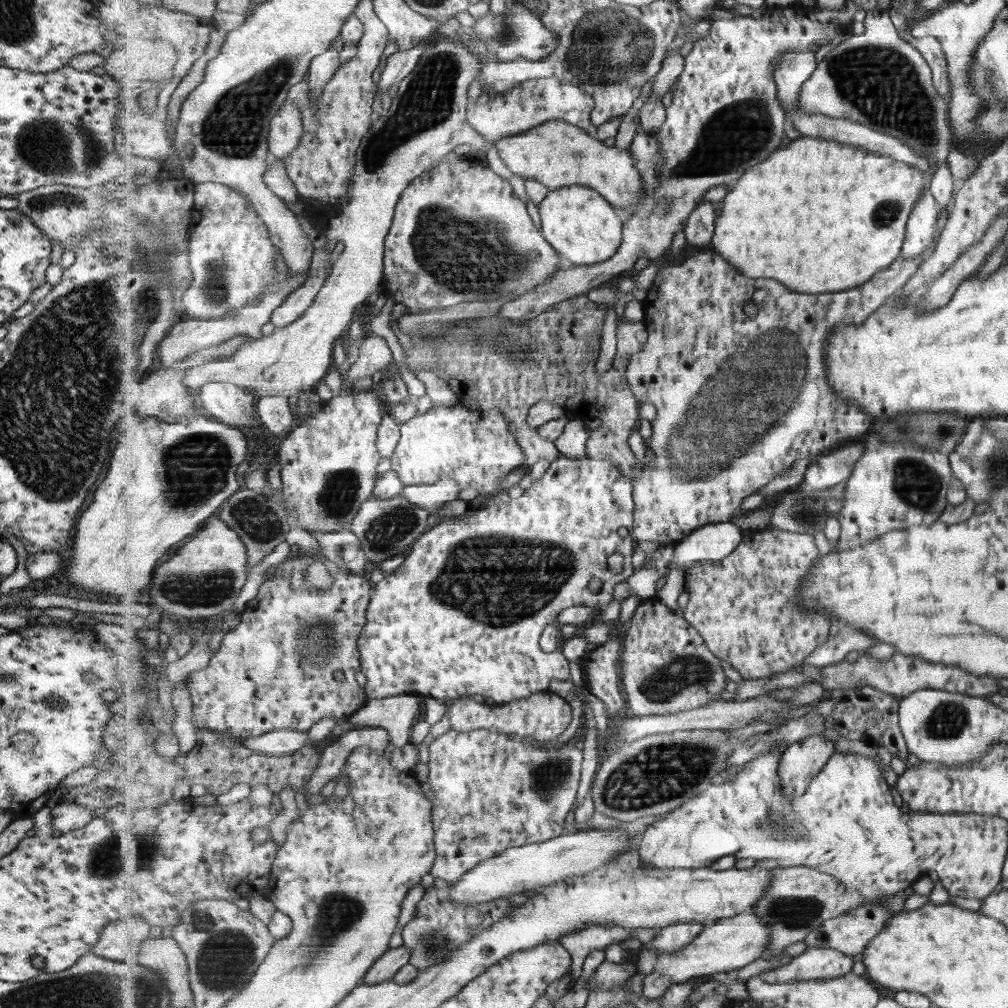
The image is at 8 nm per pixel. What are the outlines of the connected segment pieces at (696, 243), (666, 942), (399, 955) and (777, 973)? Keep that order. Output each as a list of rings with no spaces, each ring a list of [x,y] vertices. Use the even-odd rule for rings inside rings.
[[[701,201],[685,224],[686,244],[697,250],[712,243],[716,230],[717,204]]]
[[[677,923],[661,928],[655,940],[645,943],[642,948],[655,949],[661,953],[675,953],[691,944],[703,931],[701,923]]]
[[[398,941],[379,958],[378,962],[369,969],[364,982],[366,985],[377,985],[383,982],[391,981],[399,973],[399,969],[409,965],[413,951],[405,947]]]
[[[808,947],[791,961],[760,975],[765,982],[795,983],[817,979],[833,979],[850,974],[853,958],[831,948]]]

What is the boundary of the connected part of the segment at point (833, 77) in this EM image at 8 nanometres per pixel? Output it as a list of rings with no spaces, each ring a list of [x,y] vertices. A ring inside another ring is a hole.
[[[878,8],[866,12],[863,23],[863,33],[835,45],[818,63],[818,69],[801,89],[798,109],[851,119],[907,143],[915,152],[935,162],[929,189],[941,208],[952,208],[959,185],[948,161],[951,151],[957,148],[949,122],[950,101],[939,94],[932,68],[921,52],[899,36],[889,10]]]

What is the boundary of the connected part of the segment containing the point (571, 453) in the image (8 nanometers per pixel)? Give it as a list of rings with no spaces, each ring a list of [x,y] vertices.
[[[581,417],[569,418],[563,433],[554,441],[561,455],[570,459],[585,459],[588,457],[587,445],[591,431]]]

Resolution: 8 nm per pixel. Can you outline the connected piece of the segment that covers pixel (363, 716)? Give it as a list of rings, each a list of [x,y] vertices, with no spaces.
[[[417,694],[368,699],[366,704],[348,719],[354,728],[381,726],[387,729],[390,734],[391,750],[401,749],[412,740],[412,726],[415,724],[417,712],[421,710],[421,701],[417,698]]]

